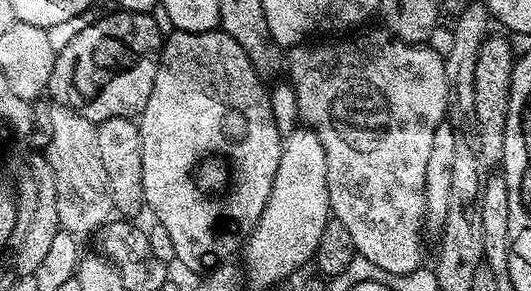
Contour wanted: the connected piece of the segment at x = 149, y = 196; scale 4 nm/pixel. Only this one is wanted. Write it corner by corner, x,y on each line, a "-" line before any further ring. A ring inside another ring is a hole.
216,28
205,32
185,32
172,29
163,40
163,51
159,57
157,80
153,80
153,92
149,92
149,101
143,111
137,116
139,131
141,132
141,184
143,185
143,200
146,209
155,213
154,221
169,232
173,240
175,262
183,265
187,270
206,272
213,266
220,266
223,262
234,259
240,253
245,241
244,236
250,234
251,227
257,224
265,204
269,200
269,192
273,192
273,176
277,176
277,164
281,164
284,135
277,128
273,120
273,108
268,87
263,87
264,79
259,71
253,68
249,56
233,40
233,36
223,33

